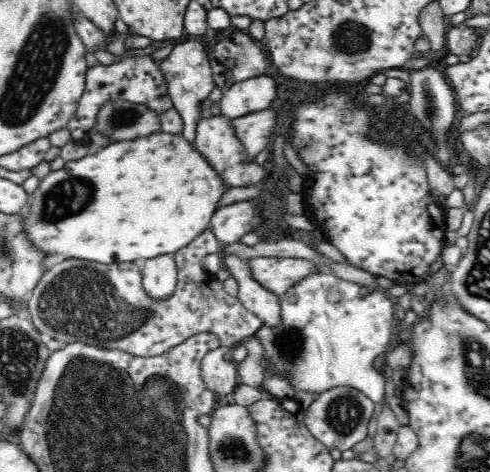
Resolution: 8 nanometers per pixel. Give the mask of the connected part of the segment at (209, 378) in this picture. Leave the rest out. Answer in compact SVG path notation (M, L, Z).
M237 344L222 345L203 357L201 374L206 388L212 391L217 399L231 395L237 387L237 363L232 357L236 346Z

